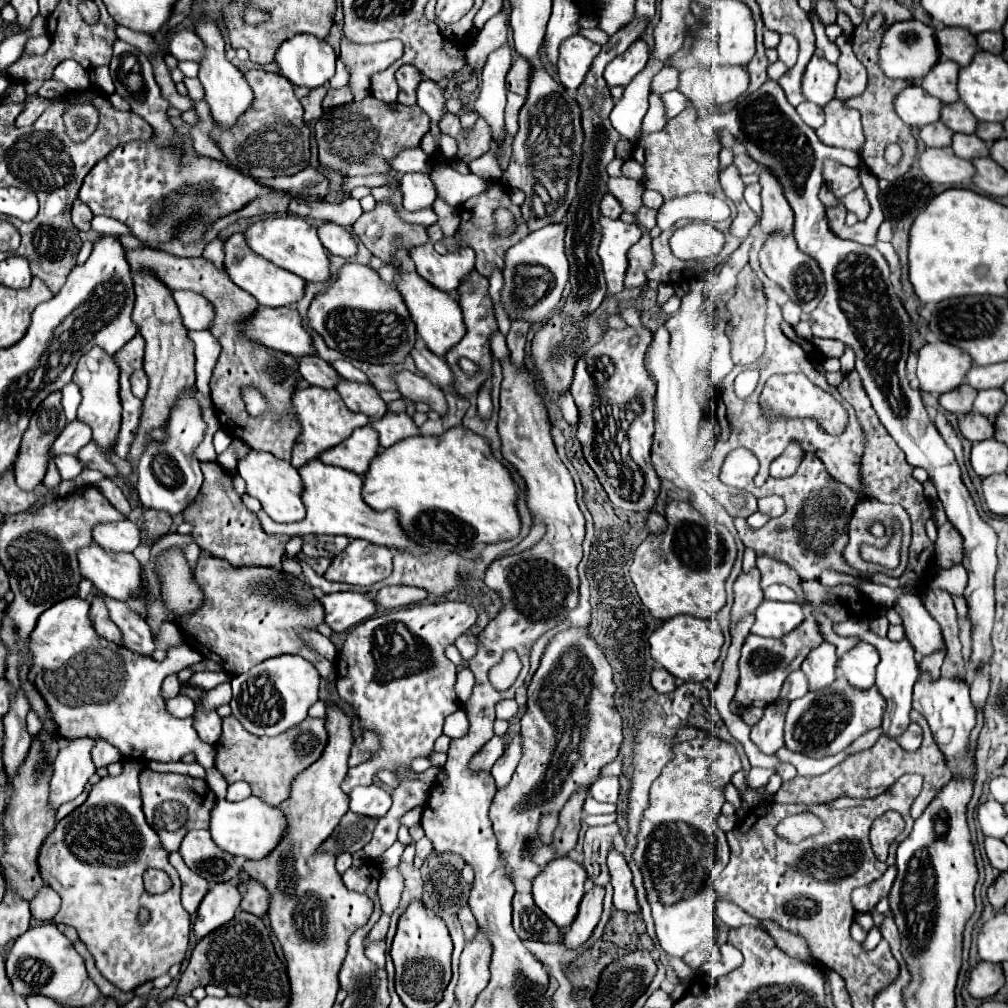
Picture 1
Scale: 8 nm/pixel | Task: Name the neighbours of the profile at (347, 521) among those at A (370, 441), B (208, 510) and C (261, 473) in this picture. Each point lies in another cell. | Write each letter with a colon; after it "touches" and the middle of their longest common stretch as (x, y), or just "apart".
A: touches (340, 467)
B: touches (270, 533)
C: touches (300, 499)

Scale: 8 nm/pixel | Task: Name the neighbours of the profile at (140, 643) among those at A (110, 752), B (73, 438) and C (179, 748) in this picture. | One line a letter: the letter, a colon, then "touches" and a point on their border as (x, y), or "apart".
A: apart
B: apart
C: touches (133, 651)

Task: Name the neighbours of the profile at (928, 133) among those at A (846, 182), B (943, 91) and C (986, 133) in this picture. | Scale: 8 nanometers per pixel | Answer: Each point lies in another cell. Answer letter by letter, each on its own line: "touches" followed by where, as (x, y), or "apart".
A: apart
B: apart
C: apart

